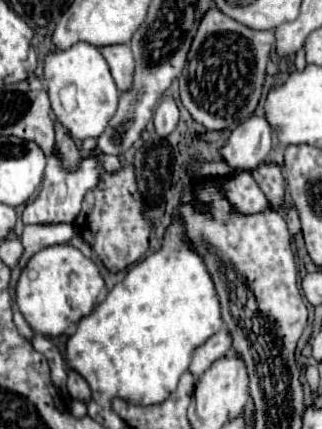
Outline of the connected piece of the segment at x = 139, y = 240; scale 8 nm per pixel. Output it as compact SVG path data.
M125 162L117 172L101 172L101 182L89 194L85 194L83 210L73 222L73 228L81 238L97 252L99 260L109 272L119 272L137 262L149 250L151 224L145 218L145 204L137 198L137 180L133 164Z

